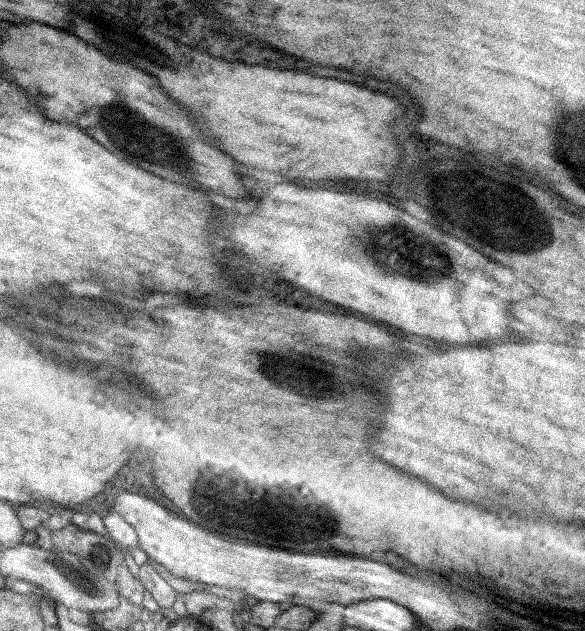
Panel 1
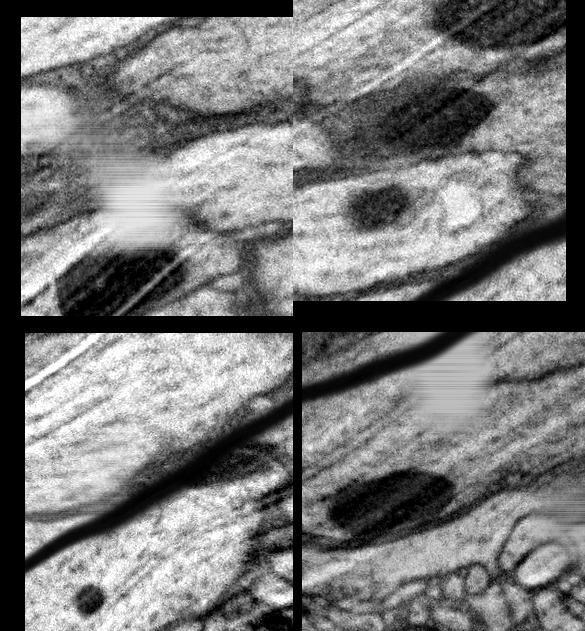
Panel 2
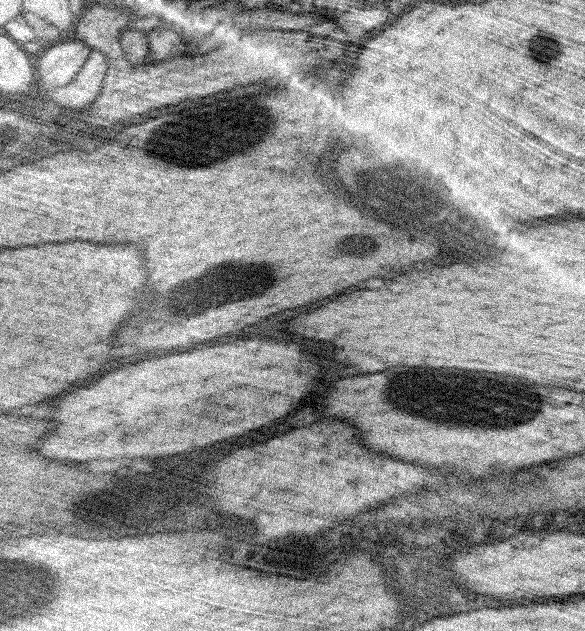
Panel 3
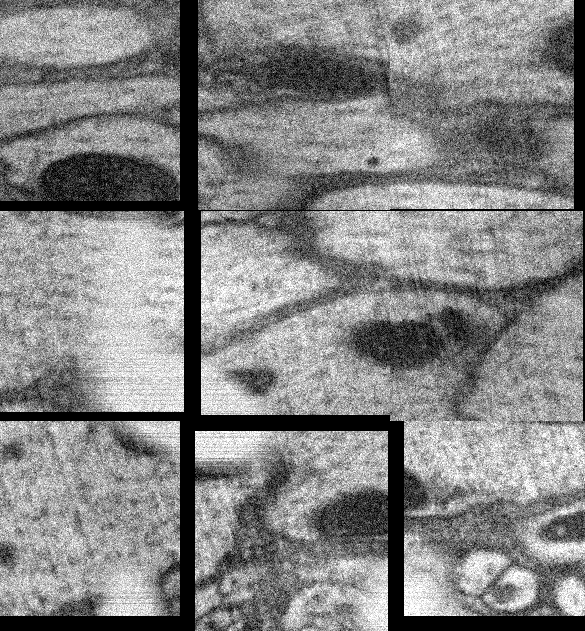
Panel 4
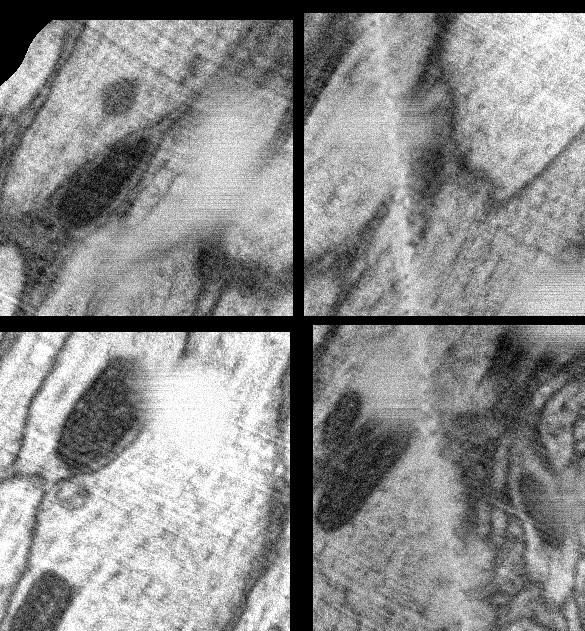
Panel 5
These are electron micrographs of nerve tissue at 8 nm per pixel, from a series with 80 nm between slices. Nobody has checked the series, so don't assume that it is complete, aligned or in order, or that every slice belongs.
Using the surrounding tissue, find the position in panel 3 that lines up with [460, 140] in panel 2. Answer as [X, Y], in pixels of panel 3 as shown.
[114, 475]

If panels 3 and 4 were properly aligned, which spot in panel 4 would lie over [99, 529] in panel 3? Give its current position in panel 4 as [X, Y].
[488, 110]

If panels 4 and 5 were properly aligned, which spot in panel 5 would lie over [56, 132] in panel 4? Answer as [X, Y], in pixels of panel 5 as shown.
[25, 433]

